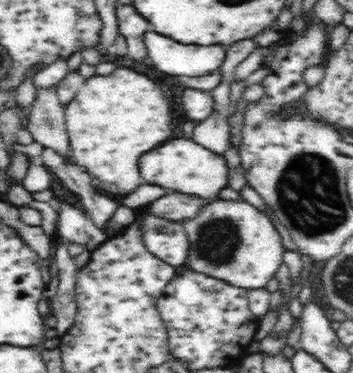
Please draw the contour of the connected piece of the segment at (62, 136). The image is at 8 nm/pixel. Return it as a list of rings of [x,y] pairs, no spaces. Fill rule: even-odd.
[[[37,89],[37,99],[31,106],[30,123],[27,128],[32,133],[34,141],[44,145],[46,149],[53,150],[63,158],[67,166],[70,166],[75,163],[66,130],[65,112],[59,104],[56,92]]]

